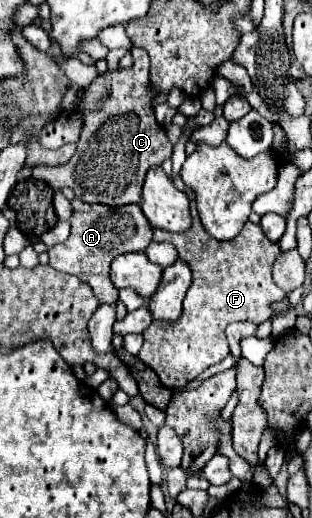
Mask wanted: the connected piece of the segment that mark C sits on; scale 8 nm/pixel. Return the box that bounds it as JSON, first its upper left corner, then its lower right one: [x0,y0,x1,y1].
[33,47,173,205]

